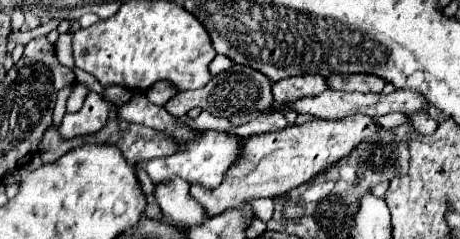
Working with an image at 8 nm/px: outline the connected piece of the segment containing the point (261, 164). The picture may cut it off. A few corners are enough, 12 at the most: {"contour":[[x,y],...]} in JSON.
{"contour":[[312,119],[248,137],[214,189],[208,217],[280,197],[340,161],[378,125]]}

